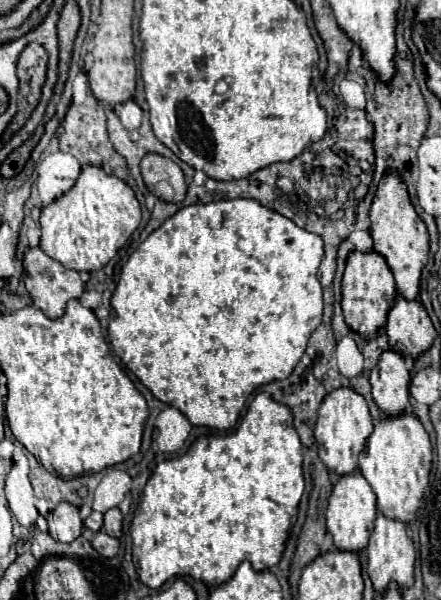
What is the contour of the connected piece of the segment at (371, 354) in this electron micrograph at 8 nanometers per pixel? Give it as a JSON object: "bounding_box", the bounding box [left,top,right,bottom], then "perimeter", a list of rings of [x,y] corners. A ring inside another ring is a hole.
{"bounding_box":[362,331,388,373],"perimeter":[[[384,331],[378,333],[378,339],[364,341],[364,345],[362,345],[364,373],[370,373],[370,371],[376,367],[376,363],[378,363],[378,359],[380,359],[382,351],[384,351],[386,347],[388,347],[388,341],[386,341],[386,333],[384,333]]]}

